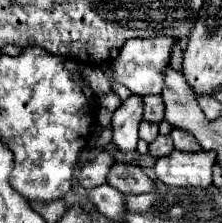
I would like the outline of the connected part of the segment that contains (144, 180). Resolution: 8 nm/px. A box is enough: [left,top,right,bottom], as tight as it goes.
[107,163,157,195]

